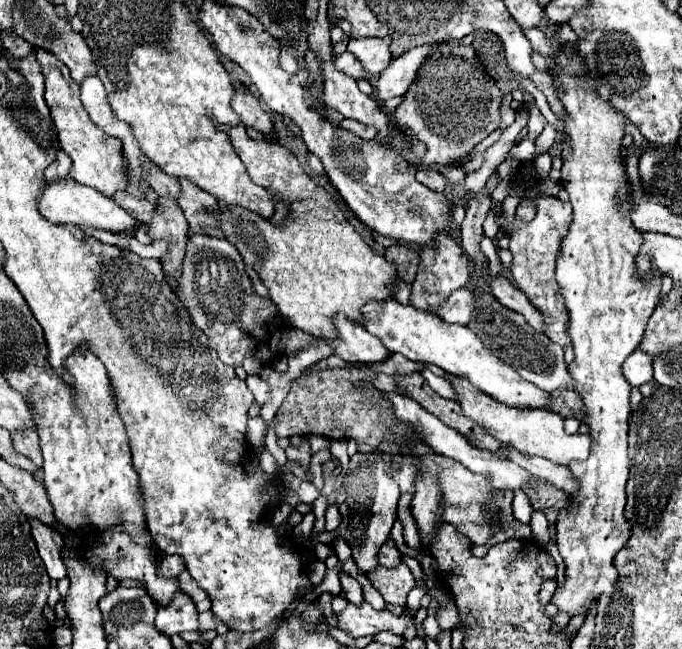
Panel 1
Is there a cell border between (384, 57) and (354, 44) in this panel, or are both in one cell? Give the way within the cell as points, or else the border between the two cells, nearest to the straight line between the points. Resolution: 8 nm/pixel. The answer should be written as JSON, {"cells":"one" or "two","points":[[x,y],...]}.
{"cells":"one","points":[[383,56]]}

